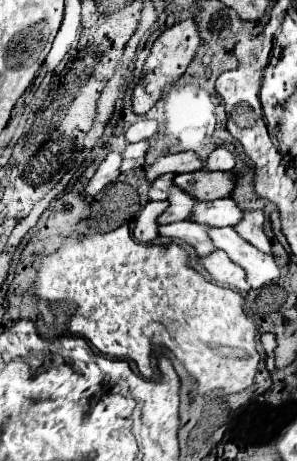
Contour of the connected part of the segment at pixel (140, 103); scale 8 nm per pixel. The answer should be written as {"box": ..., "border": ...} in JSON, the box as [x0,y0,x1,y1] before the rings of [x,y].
{"box":[133,19,201,115],"border":[[[185,19],[177,25],[173,25],[171,29],[163,31],[157,37],[157,41],[153,43],[151,55],[149,55],[145,67],[143,67],[141,83],[133,91],[133,111],[139,113],[139,115],[145,115],[161,99],[163,89],[167,85],[173,85],[175,81],[179,81],[179,77],[183,77],[183,73],[187,71],[187,67],[195,59],[199,47],[201,47],[201,37],[199,37],[199,29],[197,29],[195,19]]]}

